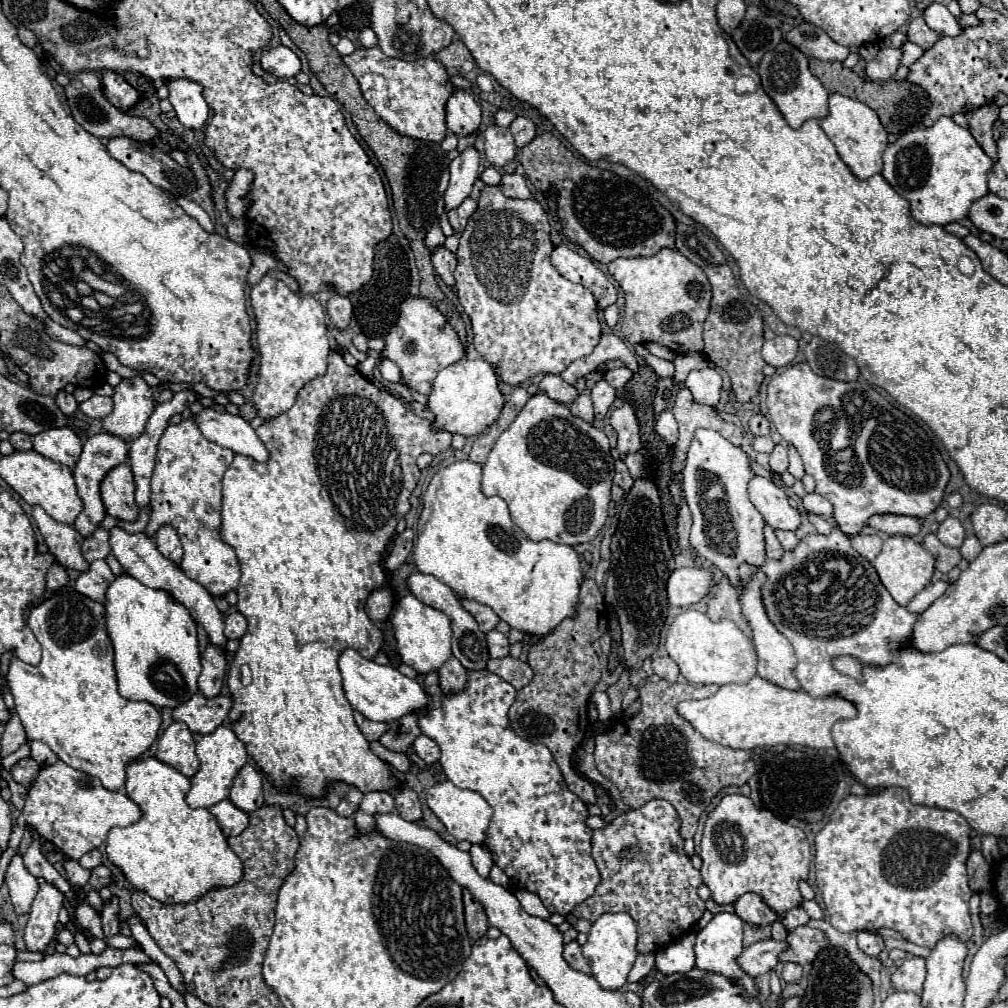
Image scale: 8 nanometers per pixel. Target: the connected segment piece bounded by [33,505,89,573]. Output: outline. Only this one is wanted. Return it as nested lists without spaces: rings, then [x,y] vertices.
[[[39,505],[33,507],[33,519],[35,519],[49,551],[57,557],[59,565],[63,565],[67,569],[75,569],[79,573],[85,573],[89,569],[89,563],[85,561],[85,557],[81,553],[83,537],[77,533],[75,527],[51,519]]]

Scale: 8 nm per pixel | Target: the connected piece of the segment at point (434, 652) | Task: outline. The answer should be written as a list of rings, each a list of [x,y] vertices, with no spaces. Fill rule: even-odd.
[[[409,593],[399,601],[391,623],[395,629],[397,651],[403,663],[413,667],[417,673],[433,673],[451,657],[451,623],[447,615],[421,603],[415,595]]]

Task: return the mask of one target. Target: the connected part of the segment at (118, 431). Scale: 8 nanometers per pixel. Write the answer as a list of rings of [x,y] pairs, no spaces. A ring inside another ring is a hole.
[[[141,375],[123,379],[113,393],[113,411],[103,419],[107,433],[121,439],[135,439],[145,431],[145,425],[155,409],[151,387]]]

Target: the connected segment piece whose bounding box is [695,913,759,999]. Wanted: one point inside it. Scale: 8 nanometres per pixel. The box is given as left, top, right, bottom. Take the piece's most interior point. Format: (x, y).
(718, 945)

